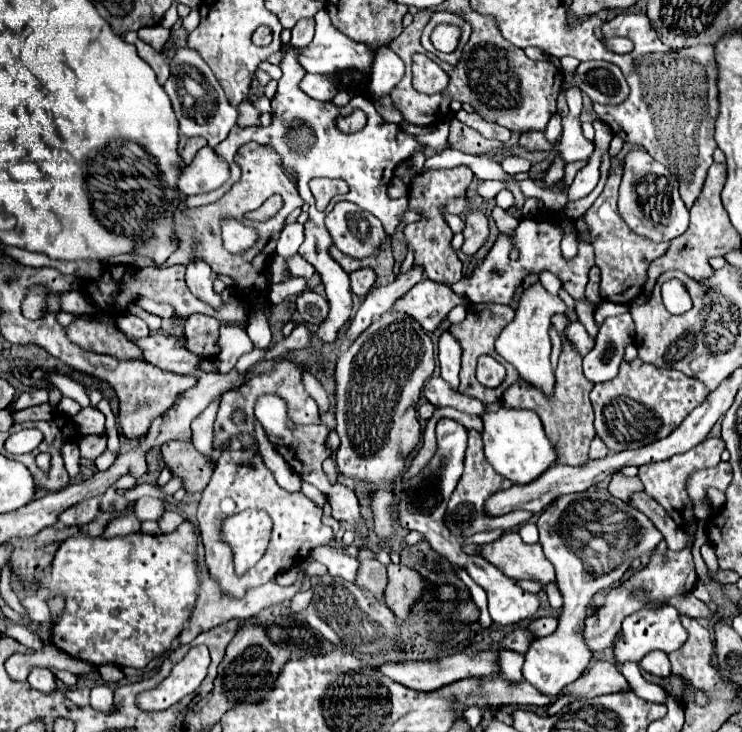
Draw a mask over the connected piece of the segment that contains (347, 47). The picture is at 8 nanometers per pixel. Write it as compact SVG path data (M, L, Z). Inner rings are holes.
M324 8L314 18L316 18L314 40L306 48L300 48L300 52L298 52L298 64L302 64L302 68L306 72L310 72L310 74L334 74L336 70L344 70L344 68L368 72L372 68L376 50L370 50L366 44L352 42L348 36L344 36L342 32L338 32L330 24L330 18L328 18L328 14L326 14Z

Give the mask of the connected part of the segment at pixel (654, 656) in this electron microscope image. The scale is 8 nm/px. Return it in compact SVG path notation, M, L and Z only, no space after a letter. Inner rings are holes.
M652 652L648 656L644 656L638 664L642 670L650 672L650 674L656 674L660 678L666 678L670 676L670 660L664 652Z

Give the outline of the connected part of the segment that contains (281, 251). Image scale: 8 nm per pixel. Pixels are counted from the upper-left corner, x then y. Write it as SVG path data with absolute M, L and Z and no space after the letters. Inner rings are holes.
M300 224L286 226L278 240L278 248L276 248L278 256L284 256L284 258L294 256L298 252L302 240L304 240L304 226L300 226Z

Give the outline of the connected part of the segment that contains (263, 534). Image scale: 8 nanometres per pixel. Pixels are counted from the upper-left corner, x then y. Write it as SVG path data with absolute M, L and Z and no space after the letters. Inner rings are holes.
M254 508L234 514L224 522L222 536L234 550L234 566L238 574L246 572L262 558L270 542L270 532L270 516Z

